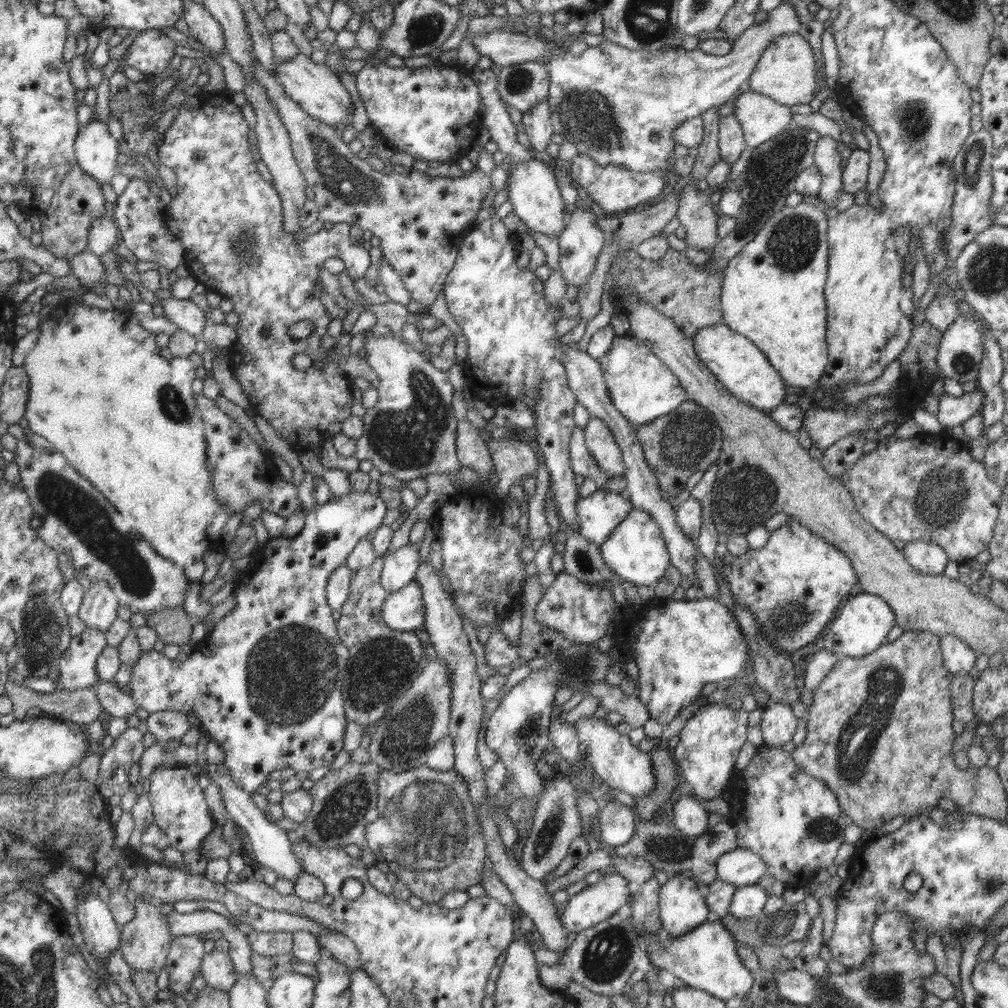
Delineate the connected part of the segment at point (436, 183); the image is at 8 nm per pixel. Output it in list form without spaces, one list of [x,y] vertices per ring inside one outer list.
[[[256,61],[253,66],[254,77],[258,80],[258,83],[266,89],[266,95],[272,101],[274,109],[278,111],[280,115],[280,121],[284,123],[286,131],[290,136],[292,142],[292,151],[294,159],[296,159],[297,165],[300,167],[302,176],[304,177],[307,188],[311,188],[314,193],[314,202],[319,211],[319,219],[322,222],[331,222],[336,224],[348,224],[348,226],[359,226],[363,231],[370,231],[376,238],[380,238],[380,247],[382,251],[382,260],[390,264],[396,269],[396,272],[400,275],[406,290],[411,294],[411,300],[420,302],[422,306],[430,306],[436,300],[438,293],[443,290],[444,283],[446,282],[448,273],[452,270],[453,264],[455,263],[458,251],[460,250],[461,242],[464,241],[464,238],[467,234],[470,234],[472,230],[476,228],[476,218],[479,211],[482,209],[482,201],[486,198],[488,192],[492,190],[492,185],[490,183],[490,176],[485,174],[483,171],[477,169],[468,174],[465,177],[434,177],[428,175],[425,172],[421,171],[412,171],[406,169],[403,173],[398,173],[392,171],[389,175],[385,174],[381,170],[376,170],[370,163],[368,159],[361,160],[356,154],[353,154],[349,148],[349,144],[342,141],[340,133],[336,131],[333,126],[328,126],[316,118],[312,118],[310,114],[307,114],[304,110],[300,109],[300,106],[296,105],[296,102],[293,102],[290,97],[285,95],[284,88],[273,78],[271,74],[268,74],[268,71],[261,65],[260,61]]]

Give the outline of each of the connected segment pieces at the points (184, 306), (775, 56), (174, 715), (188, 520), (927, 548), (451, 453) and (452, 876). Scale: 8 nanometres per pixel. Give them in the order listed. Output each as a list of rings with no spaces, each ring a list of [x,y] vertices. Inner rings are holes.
[[[174,297],[162,300],[162,305],[164,316],[170,322],[174,322],[178,329],[200,338],[205,324],[208,322],[203,307],[193,303],[189,298],[180,300]]]
[[[798,33],[781,34],[768,45],[756,63],[750,82],[750,91],[764,94],[772,101],[794,108],[796,105],[808,105],[818,93],[815,58],[805,38]]]
[[[176,711],[150,713],[146,724],[147,732],[154,734],[161,744],[182,738],[191,728],[186,715]]]
[[[83,303],[64,306],[62,315],[58,312],[50,320],[42,320],[39,323],[40,335],[37,344],[24,360],[24,370],[29,378],[28,402],[25,415],[28,420],[28,428],[31,434],[37,434],[51,442],[60,451],[60,454],[77,470],[84,478],[87,478],[105,497],[110,504],[123,514],[128,521],[130,532],[138,530],[142,538],[156,551],[159,556],[176,564],[180,569],[190,567],[195,562],[202,562],[207,550],[224,545],[222,541],[222,528],[232,512],[217,499],[215,495],[212,475],[208,470],[206,441],[204,436],[203,420],[196,408],[195,393],[192,390],[194,371],[186,370],[184,357],[180,358],[180,364],[172,368],[172,362],[160,356],[160,348],[156,345],[155,333],[148,331],[140,325],[132,316],[132,312],[109,309],[102,311],[96,306],[88,306]]]
[[[917,540],[905,543],[903,554],[915,570],[928,575],[944,575],[949,562],[946,551],[936,543],[928,541]]]
[[[370,331],[368,336],[363,336],[366,350],[366,363],[380,379],[378,399],[375,406],[368,409],[361,418],[364,423],[362,436],[357,439],[354,458],[370,460],[373,467],[383,474],[392,474],[402,481],[413,481],[414,478],[426,477],[427,474],[438,472],[456,474],[461,469],[460,461],[456,454],[456,429],[458,422],[452,410],[452,395],[454,389],[446,372],[426,362],[418,348],[412,348],[403,338],[395,337],[389,333],[386,336]]]
[[[419,765],[415,769],[408,769],[407,771],[397,773],[396,771],[380,769],[379,777],[376,779],[376,806],[380,806],[380,815],[374,822],[367,824],[367,838],[364,847],[370,849],[376,861],[387,862],[388,871],[386,879],[393,887],[397,885],[400,880],[407,888],[410,889],[411,894],[423,900],[425,904],[438,903],[439,900],[447,893],[453,890],[466,891],[470,886],[481,884],[481,876],[486,872],[493,872],[492,863],[486,854],[486,841],[482,837],[481,826],[477,820],[477,810],[472,804],[471,798],[467,793],[467,784],[465,780],[454,770],[446,770],[440,772],[439,770],[432,770],[426,765]]]

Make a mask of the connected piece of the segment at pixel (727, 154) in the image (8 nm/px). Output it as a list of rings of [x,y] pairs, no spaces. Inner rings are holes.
[[[733,115],[720,118],[720,159],[730,165],[734,164],[742,152],[748,149],[740,123]]]

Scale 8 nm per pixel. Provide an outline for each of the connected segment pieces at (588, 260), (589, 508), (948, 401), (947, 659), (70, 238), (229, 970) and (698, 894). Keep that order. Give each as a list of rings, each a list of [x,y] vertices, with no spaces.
[[[574,210],[568,215],[564,232],[559,236],[559,270],[567,284],[581,289],[586,283],[590,273],[596,266],[597,256],[604,246],[604,233],[595,223],[595,215],[584,210]]]
[[[598,488],[585,497],[579,494],[576,499],[579,533],[600,546],[633,508],[632,503],[616,492]]]
[[[977,389],[959,397],[945,392],[937,400],[939,404],[937,419],[946,429],[949,429],[961,425],[967,418],[983,410],[985,392],[982,389]]]
[[[954,636],[940,637],[941,658],[946,670],[954,676],[969,674],[976,667],[977,653],[968,647],[964,641]]]
[[[74,165],[71,171],[64,175],[60,188],[54,193],[50,201],[50,208],[41,216],[42,243],[55,257],[70,260],[76,254],[87,250],[87,236],[90,224],[96,218],[102,218],[111,213],[111,207],[107,204],[102,194],[99,182],[84,172],[78,165]]]
[[[214,949],[210,953],[205,953],[200,971],[208,986],[224,992],[229,991],[237,979],[230,952]]]
[[[687,874],[671,875],[659,890],[661,923],[672,937],[679,937],[711,919],[702,886]]]

